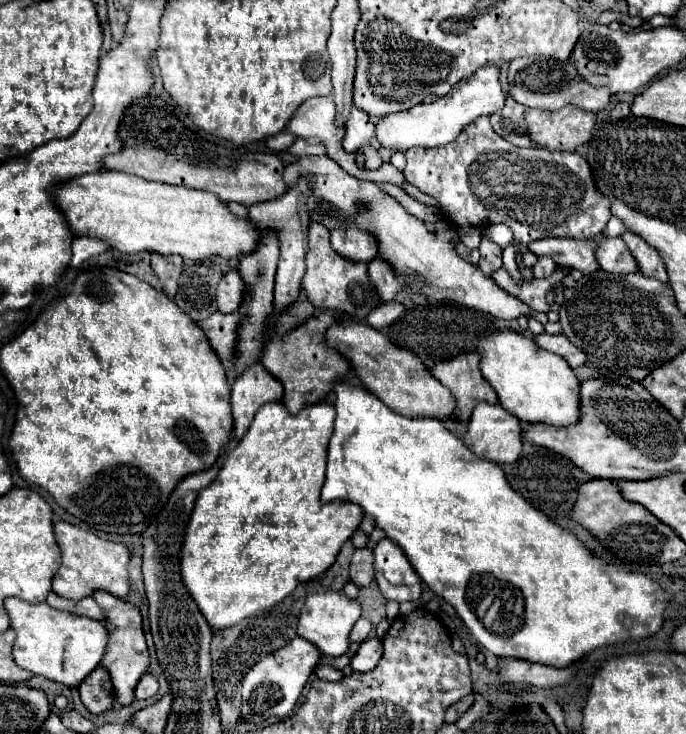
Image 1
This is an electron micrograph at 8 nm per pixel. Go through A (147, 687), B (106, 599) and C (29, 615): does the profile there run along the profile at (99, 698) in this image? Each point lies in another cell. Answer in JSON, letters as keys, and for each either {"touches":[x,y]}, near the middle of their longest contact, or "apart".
{"A":"apart","B":{"touches":[112,682]},"C":{"touches":[88,674]}}

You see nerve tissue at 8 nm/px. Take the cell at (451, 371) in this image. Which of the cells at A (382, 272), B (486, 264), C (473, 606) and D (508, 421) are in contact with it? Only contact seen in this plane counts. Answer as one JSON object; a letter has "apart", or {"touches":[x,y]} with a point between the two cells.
{"A":"apart","B":"apart","C":{"touches":[451,430]},"D":{"touches":[473,409]}}

